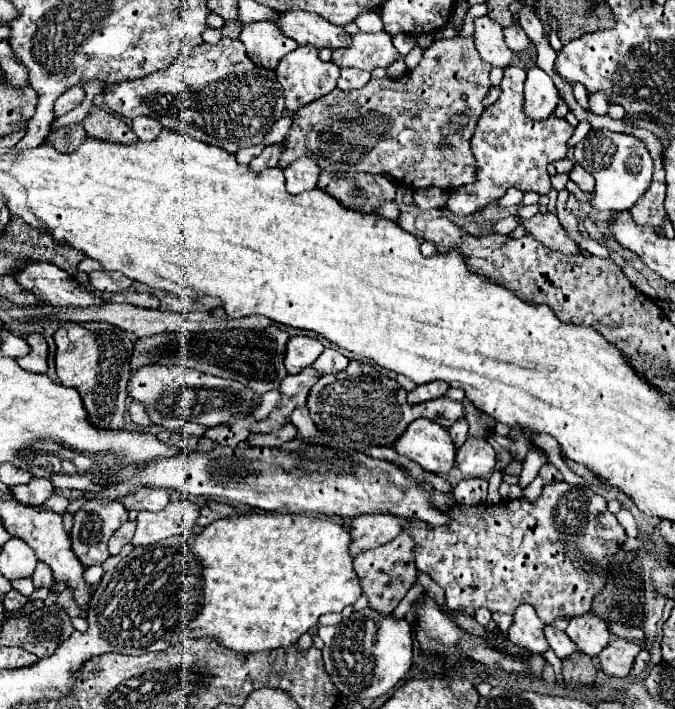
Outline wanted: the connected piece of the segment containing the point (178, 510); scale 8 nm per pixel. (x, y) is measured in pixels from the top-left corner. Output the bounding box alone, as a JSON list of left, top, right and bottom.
[131,499,199,545]

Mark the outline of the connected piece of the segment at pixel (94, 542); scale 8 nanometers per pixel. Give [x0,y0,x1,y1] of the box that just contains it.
[71,499,127,565]

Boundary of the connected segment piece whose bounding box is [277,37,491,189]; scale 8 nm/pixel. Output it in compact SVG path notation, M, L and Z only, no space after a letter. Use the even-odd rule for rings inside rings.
M473 37L437 39L431 43L431 47L425 49L421 63L413 71L407 71L403 77L371 79L363 89L353 89L353 91L335 89L333 93L301 107L293 117L289 133L283 139L283 153L279 157L277 167L285 169L295 159L307 155L317 161L321 171L331 171L331 173L357 171L371 175L387 175L395 179L395 183L413 189L425 189L425 187L457 189L461 185L473 183L475 169L473 169L473 153L469 149L469 141L477 125L477 117L481 117L483 113L481 101L491 87L489 71L491 65L479 57L473 45ZM459 113L469 115L469 123L463 129L455 129L451 125L453 115Z

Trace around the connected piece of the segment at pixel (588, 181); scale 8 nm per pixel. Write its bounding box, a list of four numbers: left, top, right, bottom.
[569,163,593,193]

